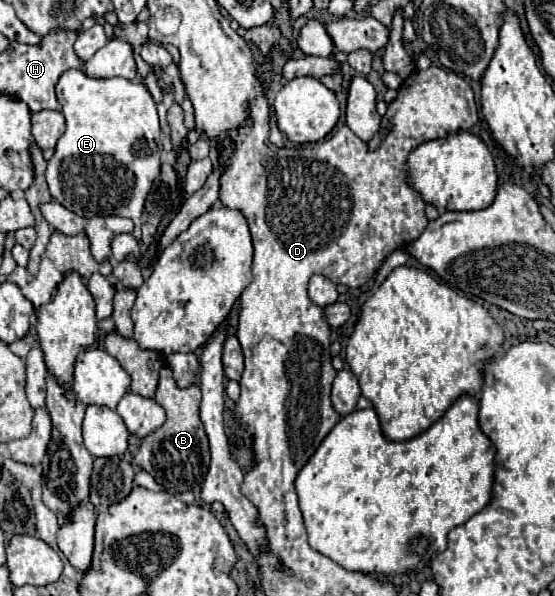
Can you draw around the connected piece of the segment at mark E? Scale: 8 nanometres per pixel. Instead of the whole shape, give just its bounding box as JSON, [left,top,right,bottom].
[46,69,160,223]

